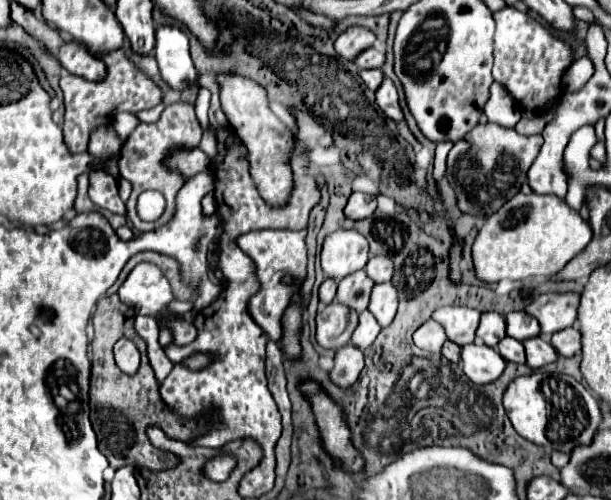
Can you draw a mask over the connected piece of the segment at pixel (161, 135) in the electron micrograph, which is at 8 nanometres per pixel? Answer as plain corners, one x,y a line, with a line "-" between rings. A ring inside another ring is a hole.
175,104
175,106
167,106
161,114
161,118
153,124
139,124
131,134
129,138
125,140
123,148
121,148
121,156
119,156
119,174
123,178
127,178
131,184
133,184
133,192
127,200
127,218
133,222
133,226
139,230
139,232
145,232
145,230
155,230
157,226
163,226
169,216
173,216
173,206
175,206
175,194
177,190
183,186
183,178
177,178
177,174
169,174
169,170
165,170
165,166
161,166
161,158
169,152
171,146
197,146
199,140
201,140
203,132
201,132
201,126
195,118
195,108
189,106
189,104
-
143,190
157,190
165,196
165,212
159,220
155,222
143,222
137,212
135,212
135,204
137,204
137,196
143,192

